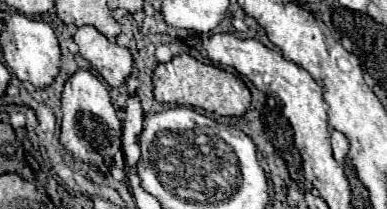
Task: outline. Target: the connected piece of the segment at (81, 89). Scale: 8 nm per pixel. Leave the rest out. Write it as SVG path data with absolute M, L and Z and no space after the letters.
M77 69L63 87L61 109L61 143L65 149L77 161L87 161L95 167L109 165L115 153L121 151L121 121L115 113L105 85L89 69Z

